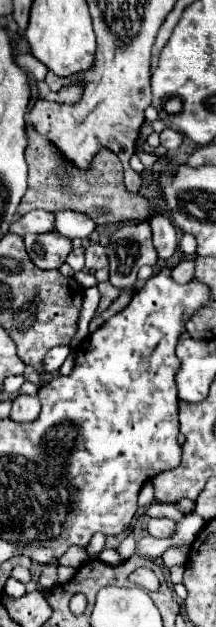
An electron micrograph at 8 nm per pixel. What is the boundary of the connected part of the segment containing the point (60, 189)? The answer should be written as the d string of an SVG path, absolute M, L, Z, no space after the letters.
M31 125L27 127L29 145L25 151L25 159L29 165L29 187L25 197L19 203L19 213L25 215L31 209L43 209L51 213L59 211L81 211L89 215L97 225L119 223L119 221L143 221L151 215L151 203L135 193L127 193L123 183L123 165L115 153L109 149L101 149L87 173L75 169L69 161L65 161L59 151L43 139Z

